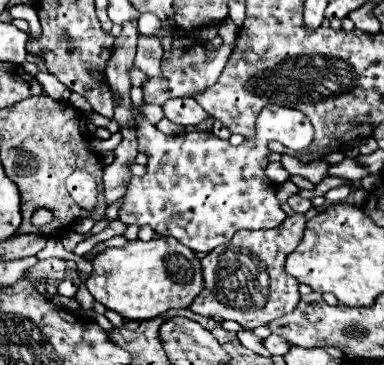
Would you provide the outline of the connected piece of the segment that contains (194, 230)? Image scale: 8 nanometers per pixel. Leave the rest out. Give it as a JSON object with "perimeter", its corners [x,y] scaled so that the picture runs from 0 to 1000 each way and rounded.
{"perimeter":[[[732,288],[685,293],[667,329],[664,373],[628,392],[633,419],[628,403],[607,403],[596,386],[565,381],[555,364],[477,359],[461,370],[430,370],[372,321],[357,326],[357,342],[362,414],[383,425],[383,474],[372,485],[349,482],[336,496],[331,529],[320,534],[320,562],[310,567],[310,605],[320,616],[388,616],[404,638],[445,644],[492,682],[529,693],[596,666],[596,655],[628,627],[706,627],[732,616],[747,589],[727,562],[716,507],[690,485],[690,458],[701,447],[698,395],[703,386],[727,386],[747,405],[786,419],[815,381],[815,342],[805,326],[784,315],[784,304],[763,304]]]}

